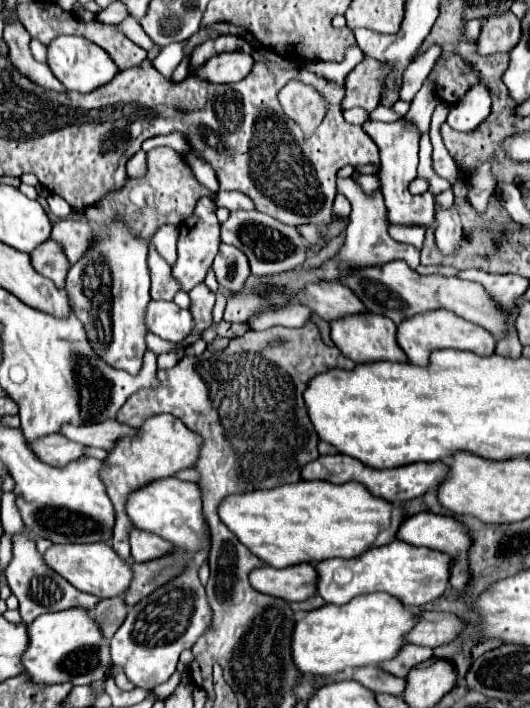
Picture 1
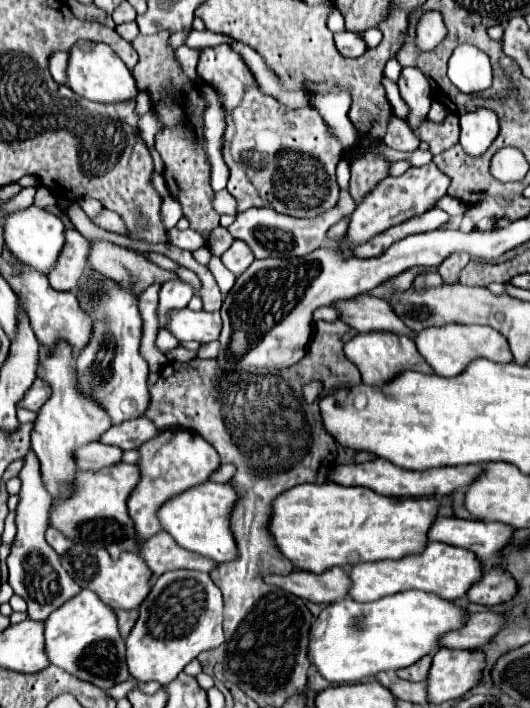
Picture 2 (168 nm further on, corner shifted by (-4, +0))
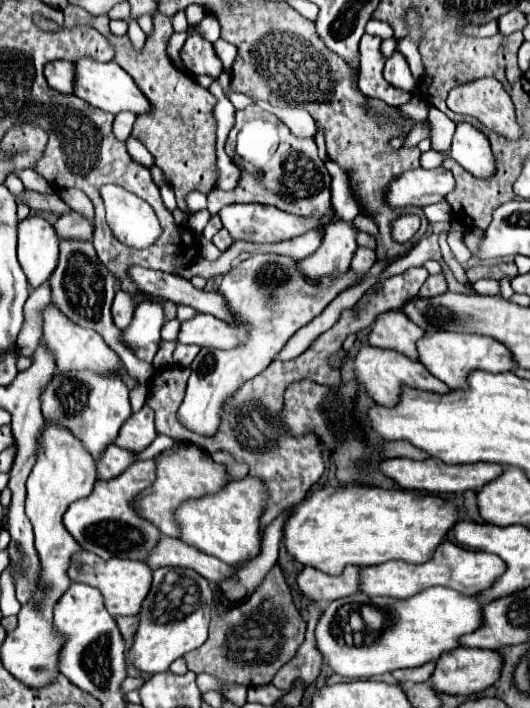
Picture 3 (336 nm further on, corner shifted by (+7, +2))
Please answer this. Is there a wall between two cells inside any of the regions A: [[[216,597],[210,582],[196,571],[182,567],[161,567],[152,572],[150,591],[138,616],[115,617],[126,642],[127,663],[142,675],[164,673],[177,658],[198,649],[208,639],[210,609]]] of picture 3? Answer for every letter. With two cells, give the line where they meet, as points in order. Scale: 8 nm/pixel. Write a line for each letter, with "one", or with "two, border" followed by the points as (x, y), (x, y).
A: two, border (138, 616), (138, 623), (127, 649)

